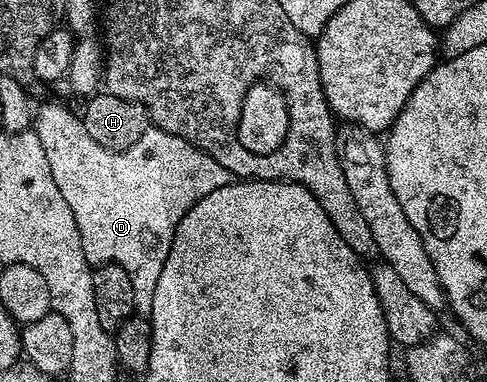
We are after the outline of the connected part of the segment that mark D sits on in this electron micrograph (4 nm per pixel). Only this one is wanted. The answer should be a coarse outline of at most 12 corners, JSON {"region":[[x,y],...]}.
{"region":[[54,101],[32,128],[91,266],[149,315],[180,219],[232,174],[153,127],[100,147]]}

